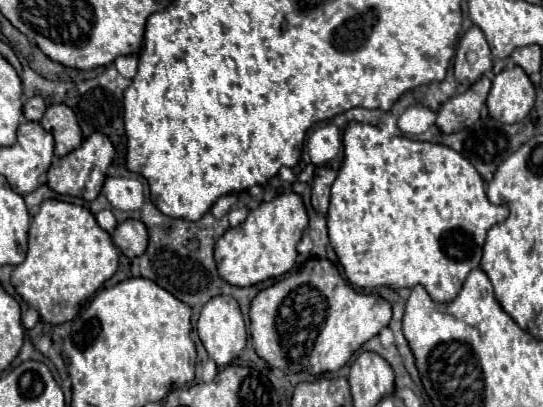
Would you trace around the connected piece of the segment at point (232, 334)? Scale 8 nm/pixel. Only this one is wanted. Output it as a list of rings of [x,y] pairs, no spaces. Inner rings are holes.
[[[214,296],[202,308],[198,336],[218,368],[228,366],[246,348],[246,326],[232,296]]]

